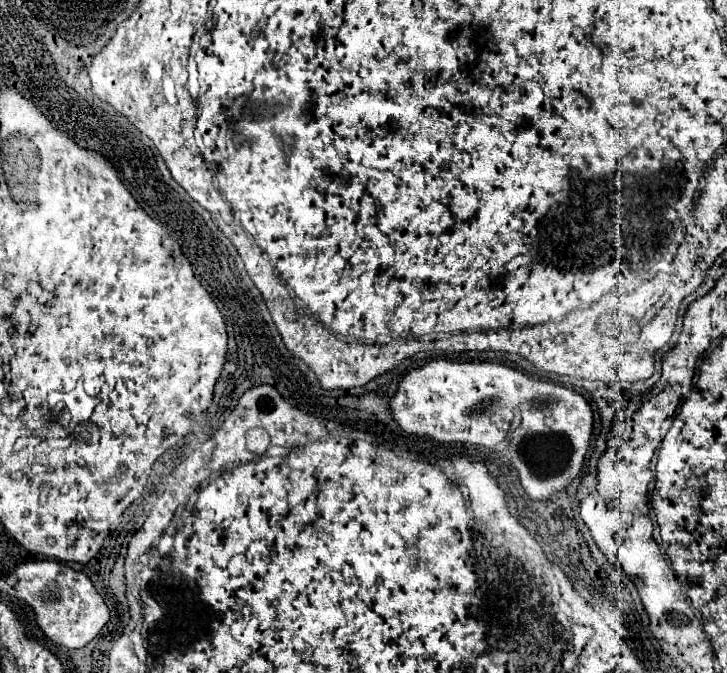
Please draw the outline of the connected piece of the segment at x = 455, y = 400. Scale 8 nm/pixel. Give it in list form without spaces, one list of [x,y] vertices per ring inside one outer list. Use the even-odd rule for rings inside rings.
[[[431,360],[401,378],[395,394],[389,398],[389,412],[407,434],[429,436],[437,442],[477,444],[499,452],[513,464],[523,490],[535,502],[537,498],[549,498],[551,494],[565,490],[575,478],[581,476],[593,434],[593,412],[583,396],[569,388],[529,378],[519,370],[494,362]]]

